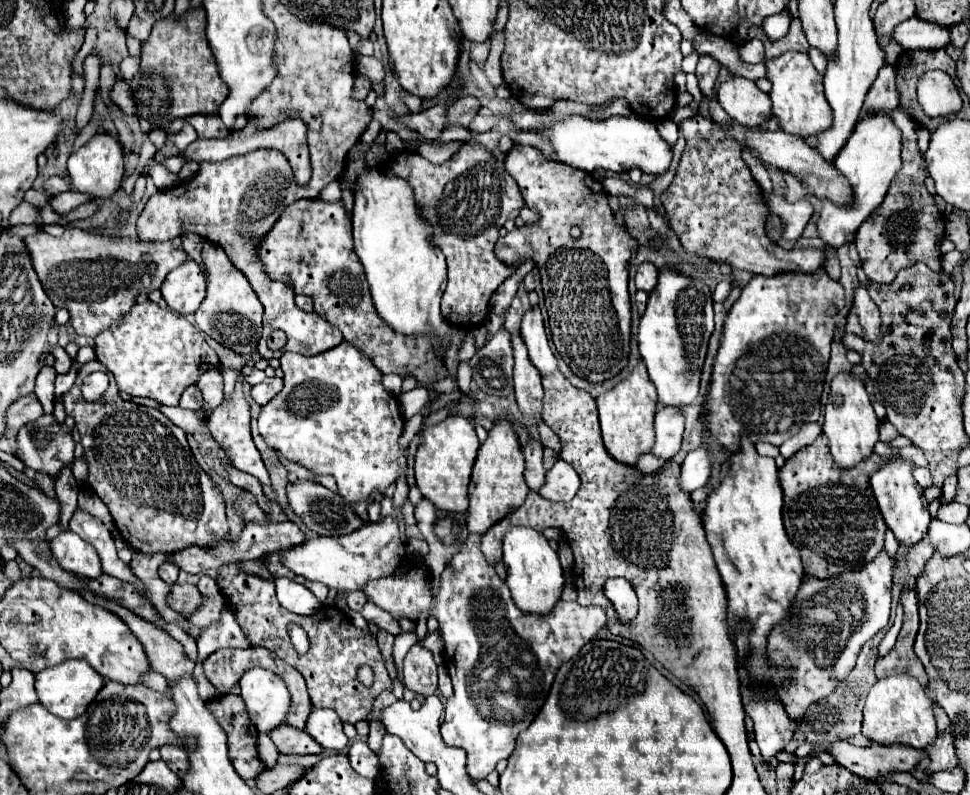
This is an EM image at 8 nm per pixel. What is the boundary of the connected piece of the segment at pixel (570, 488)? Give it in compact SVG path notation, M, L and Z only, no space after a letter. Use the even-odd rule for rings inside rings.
M558 458L546 474L546 484L542 486L542 496L552 502L568 502L580 488L580 478L574 468Z

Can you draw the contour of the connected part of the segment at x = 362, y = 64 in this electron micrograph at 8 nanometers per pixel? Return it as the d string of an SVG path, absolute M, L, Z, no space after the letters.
M358 56L356 58L356 70L362 72L362 76L370 78L372 82L382 82L386 76L382 62L376 60L374 56Z

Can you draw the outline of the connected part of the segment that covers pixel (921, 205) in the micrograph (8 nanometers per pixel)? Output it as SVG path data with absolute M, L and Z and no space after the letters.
M894 110L892 116L894 124L902 132L902 170L894 176L894 182L890 184L890 190L878 210L874 210L872 216L858 228L854 240L862 270L870 282L892 282L900 270L900 264L924 262L932 270L942 270L940 244L946 236L944 216L924 186L922 154L916 146L916 124L902 110Z

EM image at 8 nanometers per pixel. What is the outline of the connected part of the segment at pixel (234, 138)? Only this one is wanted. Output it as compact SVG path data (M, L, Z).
M250 118L248 124L242 130L234 130L228 138L222 138L222 140L196 140L196 142L192 142L184 150L184 156L186 156L186 160L194 160L194 162L202 162L202 160L216 162L216 160L224 160L224 158L230 158L230 156L254 152L254 150L260 150L260 148L276 148L276 150L286 154L290 166L294 168L294 154L306 154L308 152L306 132L308 132L308 128L306 128L304 120L300 120L300 118L284 118L284 120L280 120L278 124L274 124L270 128L264 128L264 126L258 124L256 118Z

